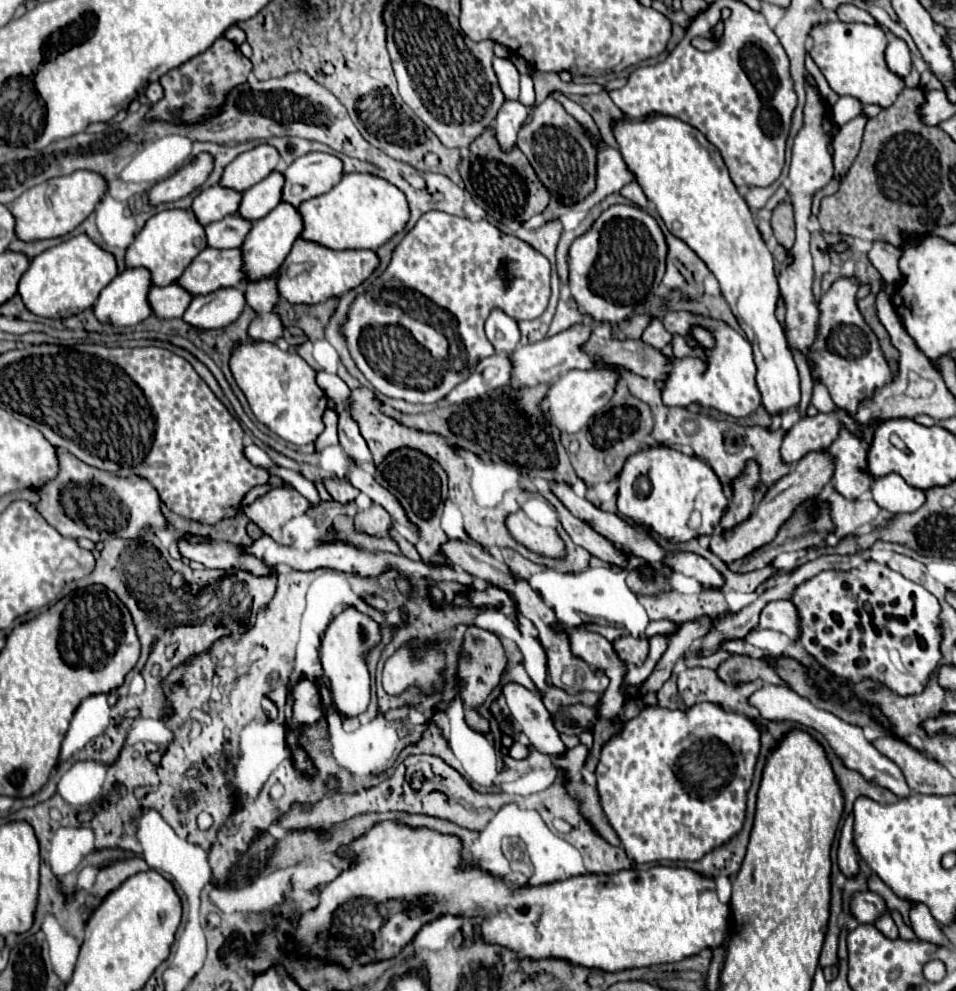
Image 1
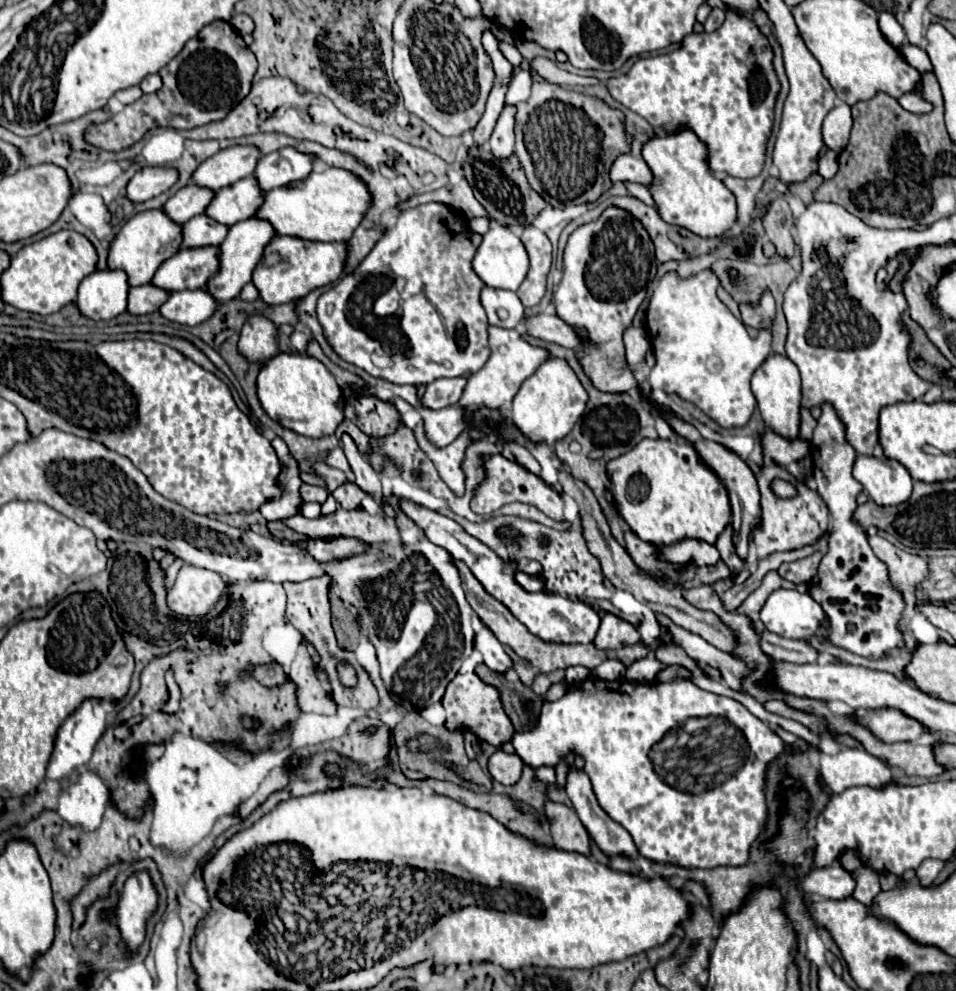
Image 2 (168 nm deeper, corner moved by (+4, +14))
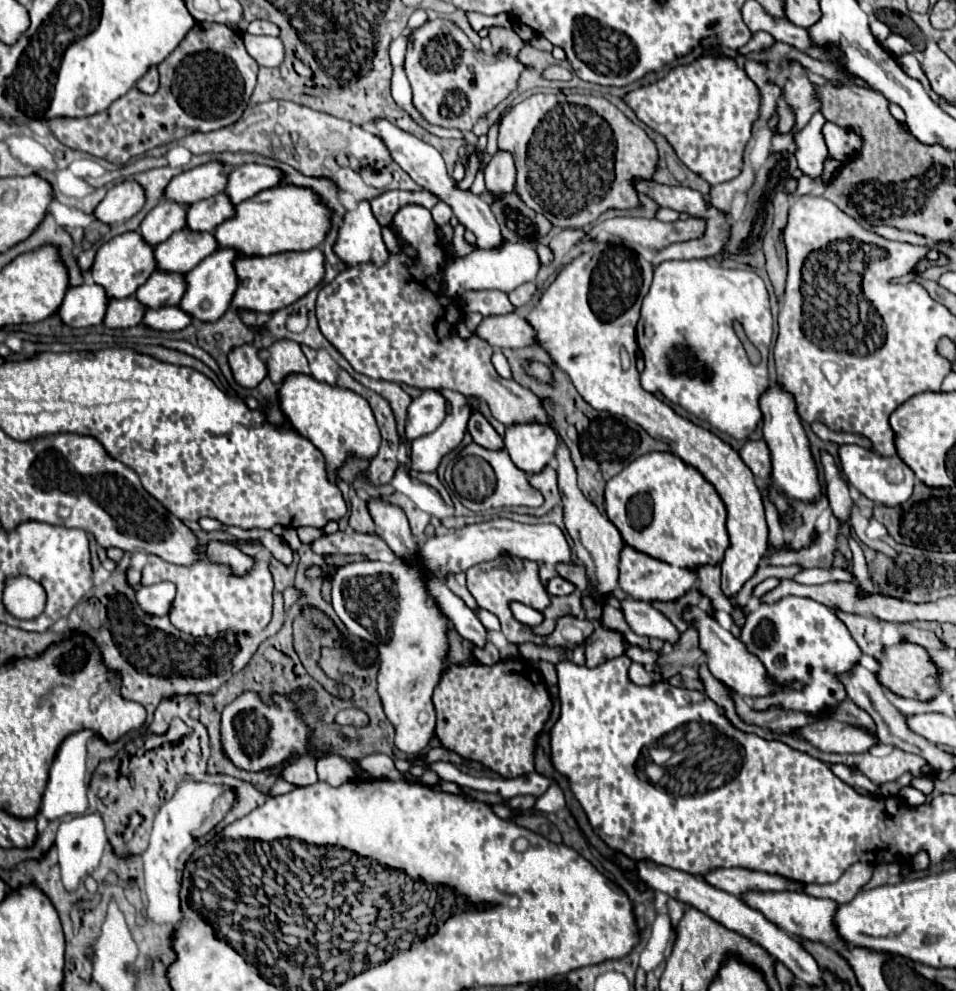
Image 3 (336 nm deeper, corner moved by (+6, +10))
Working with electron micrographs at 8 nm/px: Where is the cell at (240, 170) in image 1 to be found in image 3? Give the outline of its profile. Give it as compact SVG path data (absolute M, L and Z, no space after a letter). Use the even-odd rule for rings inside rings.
M210 161L210 165L200 165L172 177L164 197L180 205L192 205L222 193L224 187L226 175L222 175L222 165L218 165L218 161Z

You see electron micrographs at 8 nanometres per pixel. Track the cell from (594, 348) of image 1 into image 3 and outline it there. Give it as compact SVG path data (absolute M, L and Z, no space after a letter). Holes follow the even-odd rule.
M516 313L484 317L482 323L476 327L474 335L478 335L490 347L498 349L534 345L534 329L530 329L530 325L526 325L526 321Z

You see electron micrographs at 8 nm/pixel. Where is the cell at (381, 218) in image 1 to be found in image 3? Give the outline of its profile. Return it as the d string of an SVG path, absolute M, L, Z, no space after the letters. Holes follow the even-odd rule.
M274 187L256 193L254 197L238 203L234 207L236 215L222 221L214 229L214 239L220 249L228 247L238 253L238 257L252 257L252 255L274 255L274 253L284 253L284 251L306 251L312 247L320 247L328 229L330 229L330 209L320 201L318 195L314 195L310 189L302 187Z

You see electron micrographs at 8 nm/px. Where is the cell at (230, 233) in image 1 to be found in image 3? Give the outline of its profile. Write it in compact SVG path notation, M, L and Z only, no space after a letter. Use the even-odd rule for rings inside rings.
M182 229L154 247L156 269L184 275L216 249L218 243L212 233L190 233L190 229Z

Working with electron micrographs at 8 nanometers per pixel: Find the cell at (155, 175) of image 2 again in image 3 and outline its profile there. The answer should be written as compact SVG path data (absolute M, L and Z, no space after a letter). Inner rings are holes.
M122 181L114 185L106 193L106 197L96 205L94 217L100 223L116 225L134 217L138 209L142 209L142 201L146 201L146 197L142 197L142 189L138 189L138 183Z

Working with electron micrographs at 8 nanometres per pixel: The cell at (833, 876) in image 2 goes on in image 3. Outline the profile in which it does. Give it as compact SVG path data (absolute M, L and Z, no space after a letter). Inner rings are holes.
M712 869L702 875L706 883L712 887L726 891L730 895L740 895L746 889L762 889L762 891L802 891L802 883L788 881L780 875L770 875L762 871L750 871L750 869Z

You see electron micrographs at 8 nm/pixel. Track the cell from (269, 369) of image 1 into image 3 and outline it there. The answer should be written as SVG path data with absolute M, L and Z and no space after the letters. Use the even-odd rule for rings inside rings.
M290 375L280 391L280 409L292 423L292 427L312 441L326 461L326 475L330 481L336 481L338 469L344 465L348 457L356 459L372 459L380 447L380 431L368 401L354 391L330 387L328 383L316 381L308 375Z

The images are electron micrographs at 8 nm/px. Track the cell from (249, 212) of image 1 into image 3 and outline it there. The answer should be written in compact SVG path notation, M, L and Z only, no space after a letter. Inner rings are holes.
M218 193L210 199L196 201L188 207L186 227L190 231L214 231L222 221L234 217L234 205L224 193Z

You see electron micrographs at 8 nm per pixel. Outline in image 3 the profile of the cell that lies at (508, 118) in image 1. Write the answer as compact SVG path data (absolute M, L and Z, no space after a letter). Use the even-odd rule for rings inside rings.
M498 151L488 163L484 175L486 175L486 189L492 197L504 197L512 193L516 181L516 169L510 153Z

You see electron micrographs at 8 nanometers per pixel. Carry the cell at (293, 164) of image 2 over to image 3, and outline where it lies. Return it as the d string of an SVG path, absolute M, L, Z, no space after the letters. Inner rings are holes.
M258 163L240 165L230 171L224 193L228 195L232 205L238 205L244 199L254 197L254 193L276 187L280 179L282 179L282 173L274 167L266 167Z

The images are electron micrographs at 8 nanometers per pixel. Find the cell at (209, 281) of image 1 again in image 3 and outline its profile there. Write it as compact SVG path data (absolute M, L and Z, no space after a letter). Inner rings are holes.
M154 271L148 277L148 281L136 289L134 297L146 309L178 305L178 301L182 299L182 293L186 291L186 283L182 281L182 277L184 275L178 275L178 273Z

